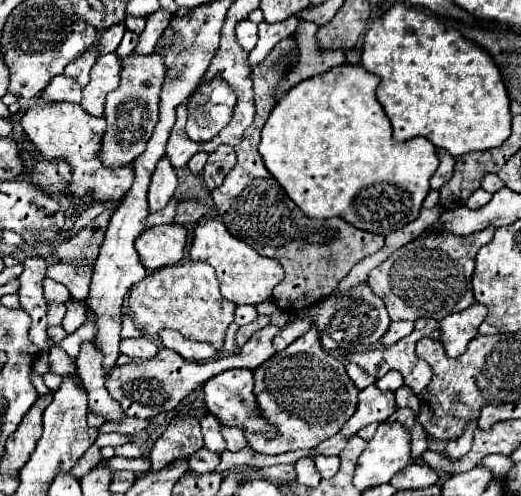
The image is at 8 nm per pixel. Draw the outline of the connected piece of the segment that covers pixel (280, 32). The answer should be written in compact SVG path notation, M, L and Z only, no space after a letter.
M293 16L293 18L285 20L285 22L279 22L279 24L265 24L265 22L261 22L259 24L259 42L249 52L249 62L257 64L257 60L263 60L279 40L295 34L297 24L299 24L297 16Z

